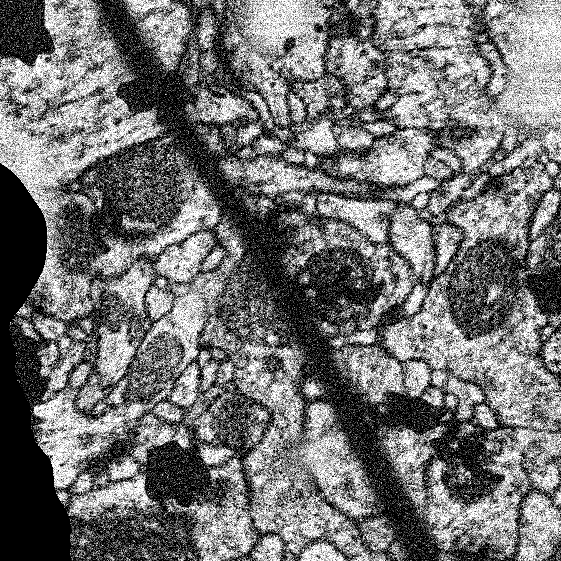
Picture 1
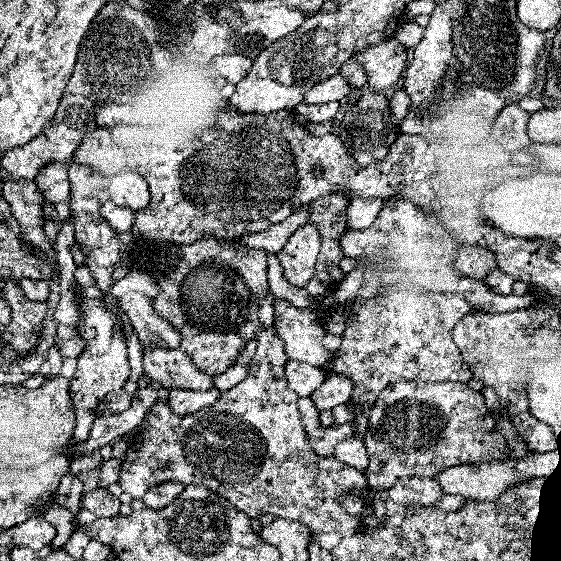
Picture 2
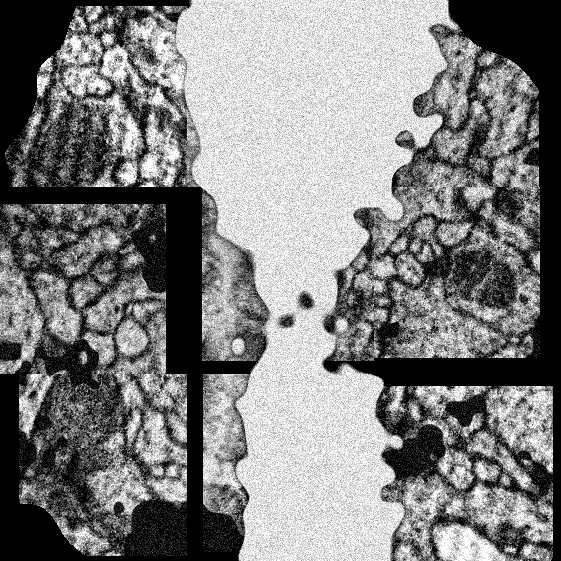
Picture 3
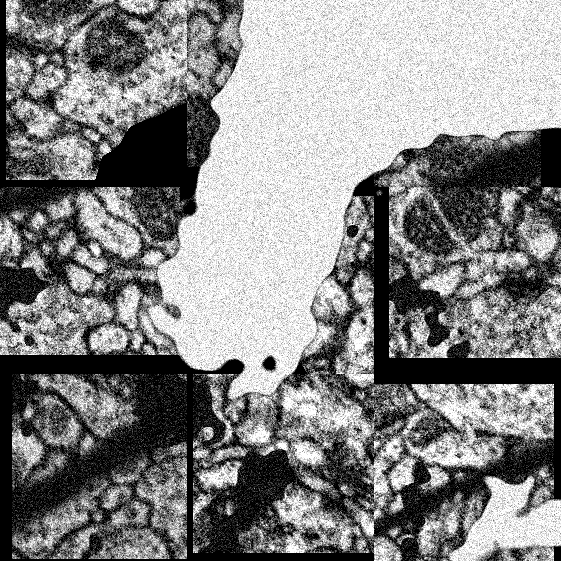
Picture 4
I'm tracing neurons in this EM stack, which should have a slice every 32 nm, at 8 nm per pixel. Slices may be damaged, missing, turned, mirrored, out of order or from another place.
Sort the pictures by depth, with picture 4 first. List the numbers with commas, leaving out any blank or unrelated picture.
4, 3, 2, 1

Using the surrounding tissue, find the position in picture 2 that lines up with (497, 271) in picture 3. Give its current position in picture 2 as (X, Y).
(419, 442)

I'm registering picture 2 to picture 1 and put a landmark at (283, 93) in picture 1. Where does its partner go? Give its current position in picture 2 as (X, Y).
(20, 275)

